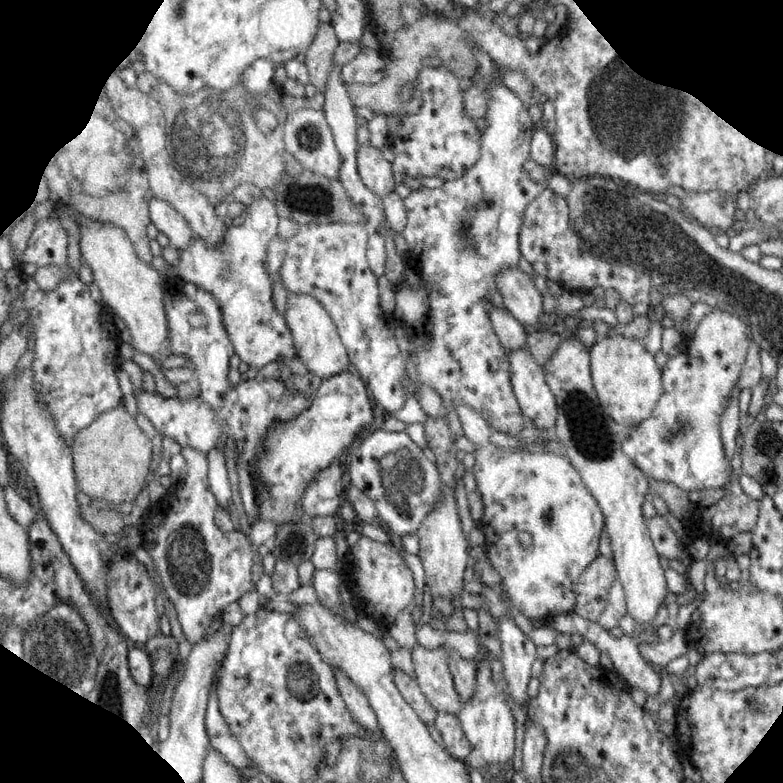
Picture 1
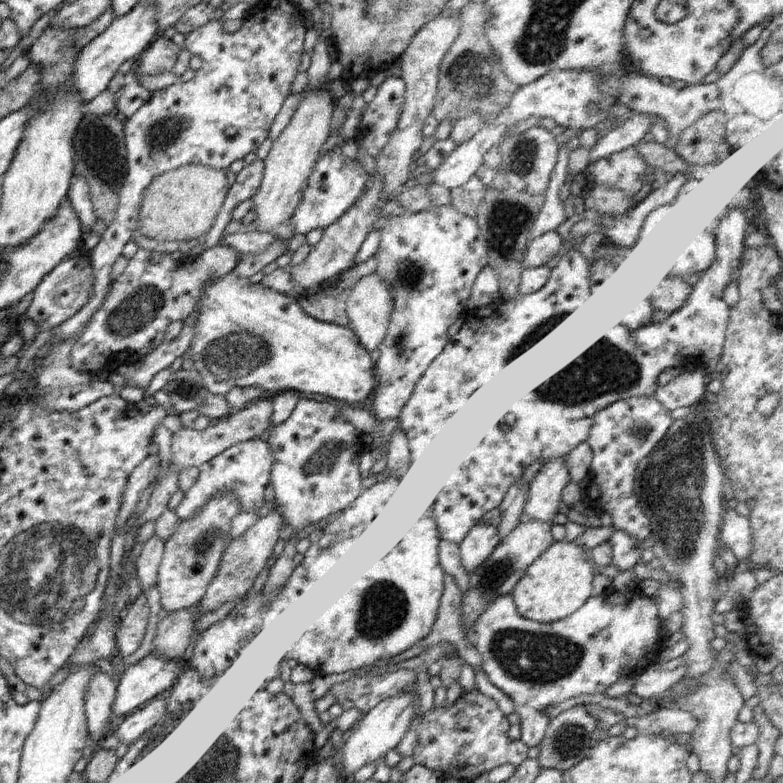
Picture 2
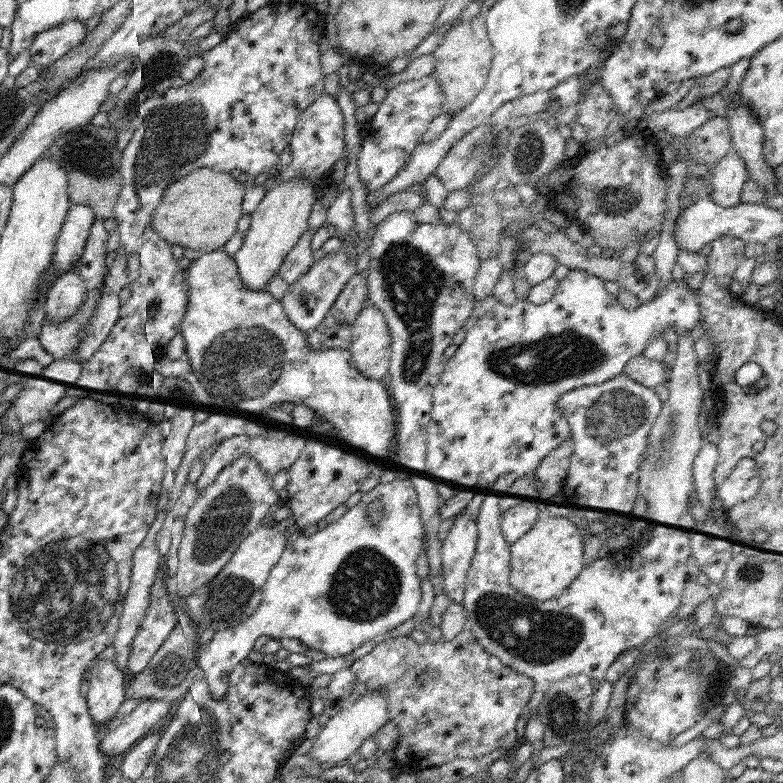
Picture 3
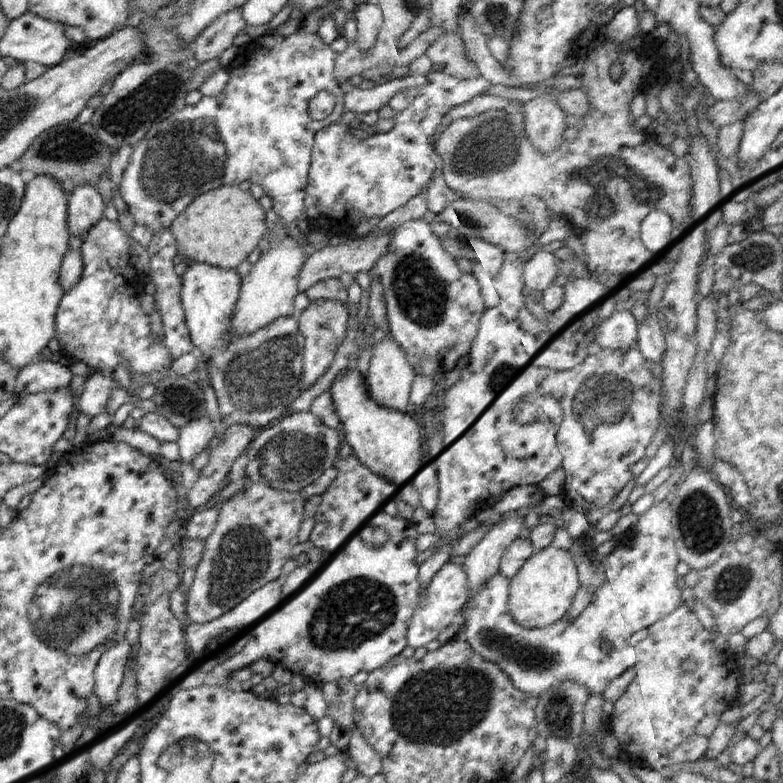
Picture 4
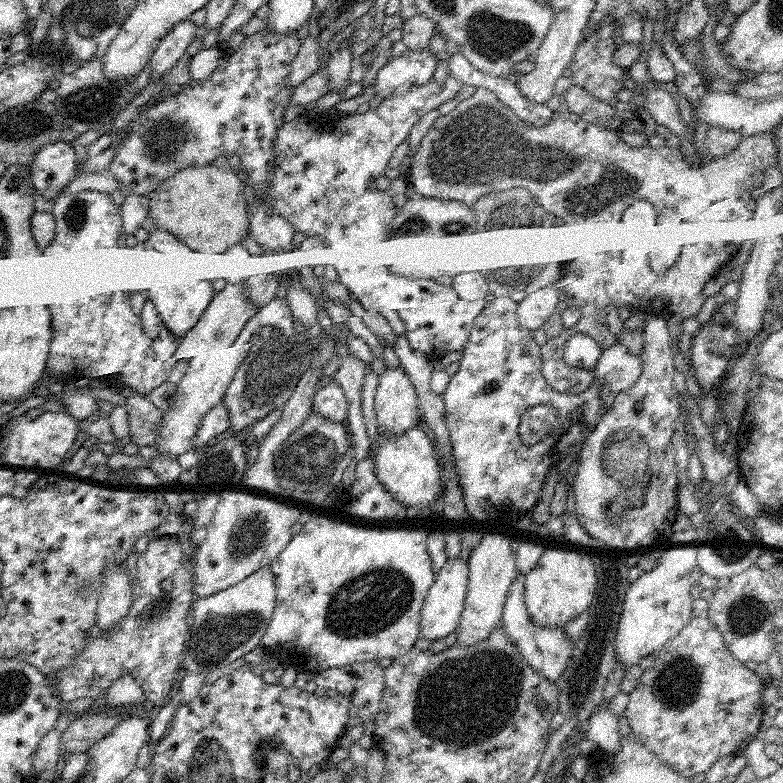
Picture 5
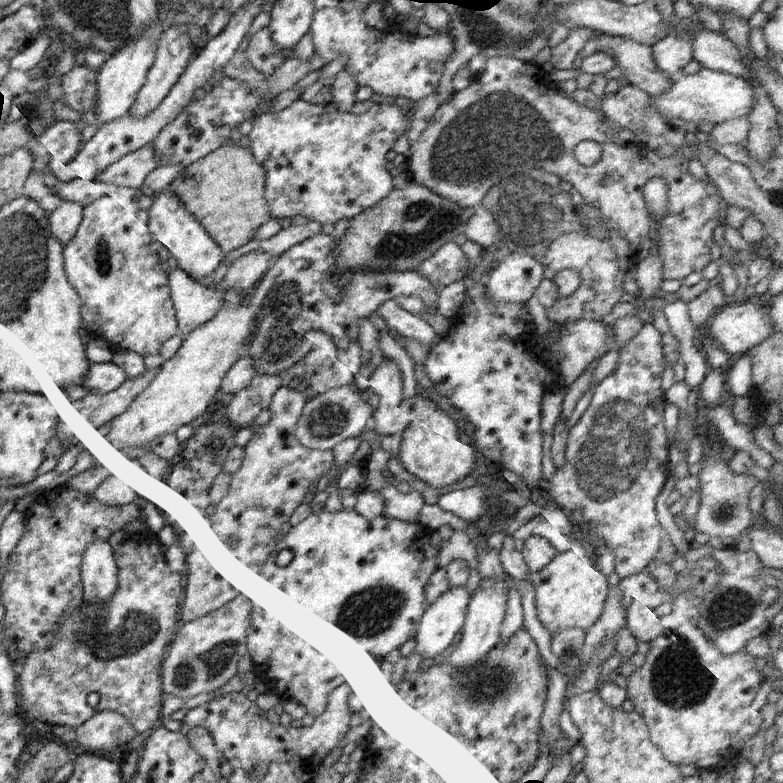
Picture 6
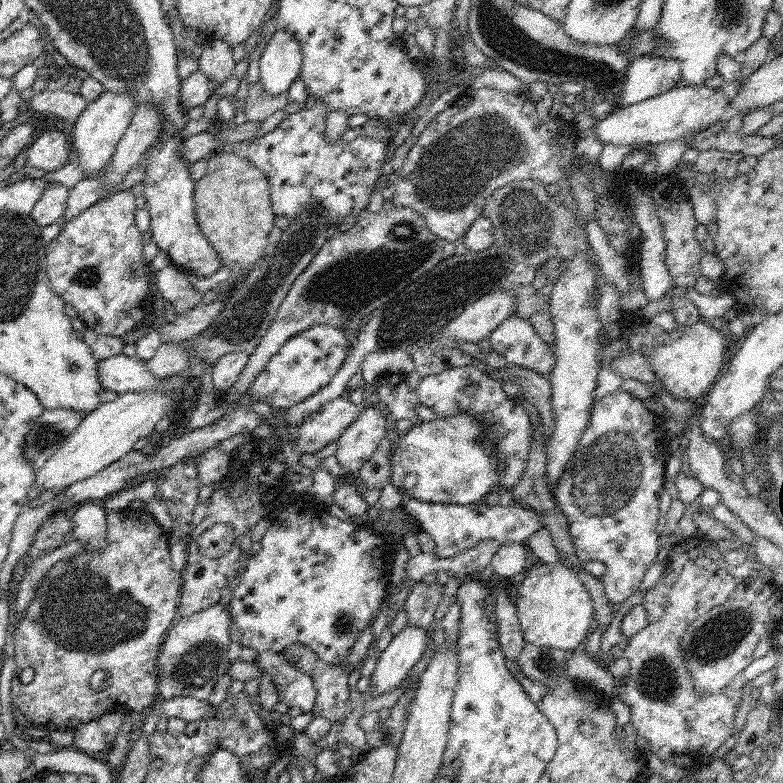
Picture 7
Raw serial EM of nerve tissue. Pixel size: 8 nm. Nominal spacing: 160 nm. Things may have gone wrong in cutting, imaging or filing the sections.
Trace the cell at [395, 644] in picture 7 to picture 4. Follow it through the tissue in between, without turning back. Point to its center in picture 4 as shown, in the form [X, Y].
[442, 601]

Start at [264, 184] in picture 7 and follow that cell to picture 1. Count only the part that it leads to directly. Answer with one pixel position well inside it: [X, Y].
[112, 456]

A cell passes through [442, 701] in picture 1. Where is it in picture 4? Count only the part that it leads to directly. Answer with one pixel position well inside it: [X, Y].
[256, 531]

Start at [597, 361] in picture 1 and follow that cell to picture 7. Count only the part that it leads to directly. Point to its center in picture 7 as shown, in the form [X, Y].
[554, 610]

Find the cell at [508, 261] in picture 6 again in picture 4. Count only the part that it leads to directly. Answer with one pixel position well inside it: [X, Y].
[539, 274]

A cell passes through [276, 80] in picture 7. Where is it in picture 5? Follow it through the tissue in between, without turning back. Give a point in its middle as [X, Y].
[289, 9]

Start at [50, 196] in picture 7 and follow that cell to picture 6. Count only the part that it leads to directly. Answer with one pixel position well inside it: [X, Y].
[65, 220]

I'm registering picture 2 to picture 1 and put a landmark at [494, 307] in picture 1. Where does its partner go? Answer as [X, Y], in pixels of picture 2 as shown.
[535, 438]

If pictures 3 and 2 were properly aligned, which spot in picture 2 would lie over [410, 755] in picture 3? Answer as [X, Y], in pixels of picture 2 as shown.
[416, 779]

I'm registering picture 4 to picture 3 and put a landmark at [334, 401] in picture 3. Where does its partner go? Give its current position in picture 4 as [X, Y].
[350, 414]

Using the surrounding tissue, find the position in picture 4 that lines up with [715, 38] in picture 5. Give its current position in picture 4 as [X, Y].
[729, 38]

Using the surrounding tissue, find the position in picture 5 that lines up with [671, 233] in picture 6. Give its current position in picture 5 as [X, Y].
[677, 265]

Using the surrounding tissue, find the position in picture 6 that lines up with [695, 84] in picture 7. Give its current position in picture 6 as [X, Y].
[694, 71]

